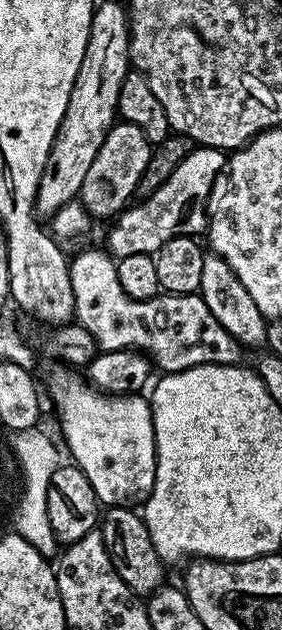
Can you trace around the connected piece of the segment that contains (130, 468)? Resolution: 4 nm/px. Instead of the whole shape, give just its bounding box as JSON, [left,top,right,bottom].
[54,372,156,508]

